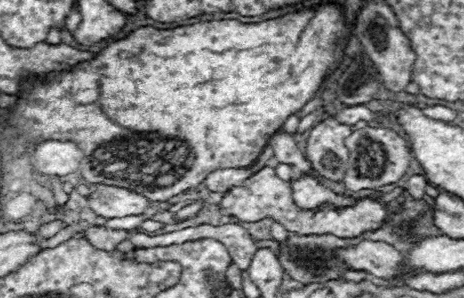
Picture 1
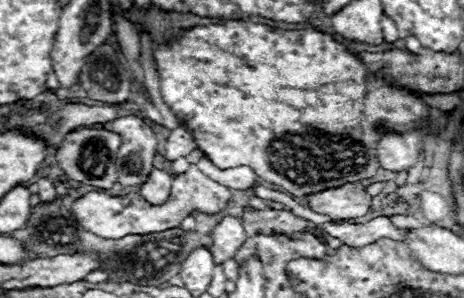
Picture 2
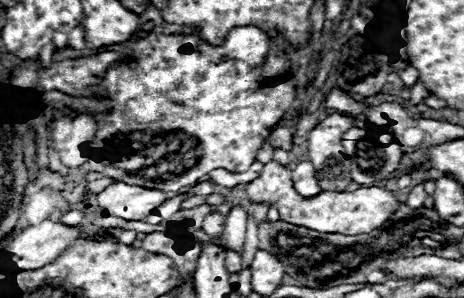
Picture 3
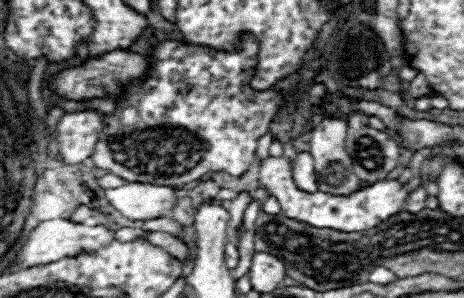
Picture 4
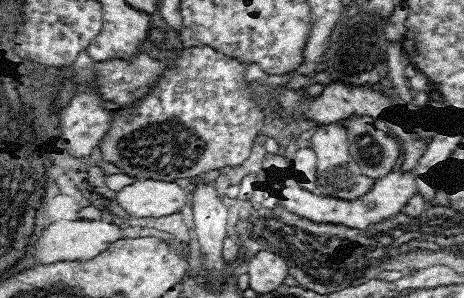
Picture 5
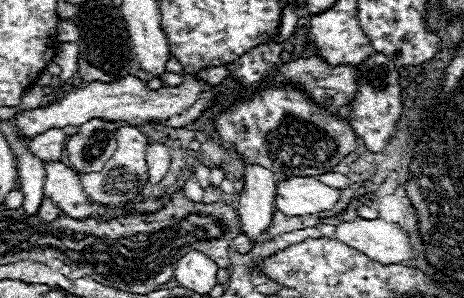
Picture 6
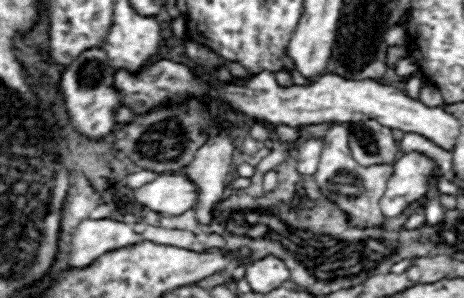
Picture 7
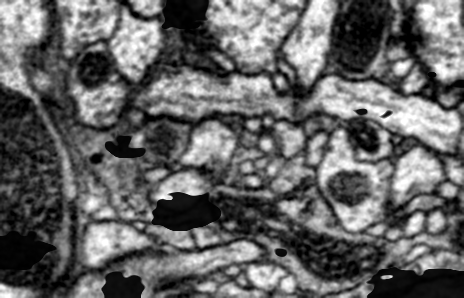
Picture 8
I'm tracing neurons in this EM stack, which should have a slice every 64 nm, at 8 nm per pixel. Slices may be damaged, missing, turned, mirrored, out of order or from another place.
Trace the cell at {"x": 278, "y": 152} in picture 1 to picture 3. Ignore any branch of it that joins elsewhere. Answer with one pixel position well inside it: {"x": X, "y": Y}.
{"x": 281, "y": 138}

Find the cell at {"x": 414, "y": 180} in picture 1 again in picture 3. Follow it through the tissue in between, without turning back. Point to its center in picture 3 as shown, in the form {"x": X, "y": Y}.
{"x": 416, "y": 198}

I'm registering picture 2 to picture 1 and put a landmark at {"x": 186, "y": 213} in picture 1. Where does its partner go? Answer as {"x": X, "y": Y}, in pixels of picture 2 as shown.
{"x": 277, "y": 213}

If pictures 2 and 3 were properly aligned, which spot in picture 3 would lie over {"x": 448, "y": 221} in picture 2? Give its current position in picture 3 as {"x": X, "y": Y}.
{"x": 15, "y": 221}

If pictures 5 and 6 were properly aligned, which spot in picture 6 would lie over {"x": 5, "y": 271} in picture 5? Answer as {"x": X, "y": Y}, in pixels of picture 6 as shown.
{"x": 458, "y": 271}

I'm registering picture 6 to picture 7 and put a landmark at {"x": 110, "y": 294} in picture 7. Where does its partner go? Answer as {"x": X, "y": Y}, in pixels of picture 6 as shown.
{"x": 353, "y": 294}

